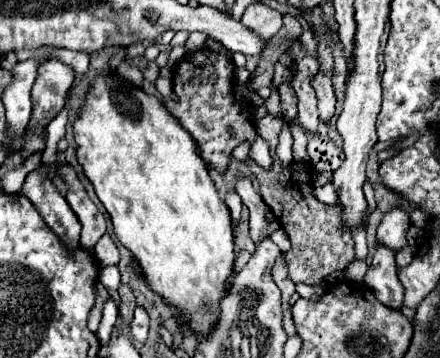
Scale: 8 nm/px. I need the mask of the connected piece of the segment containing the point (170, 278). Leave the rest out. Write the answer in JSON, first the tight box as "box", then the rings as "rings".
{"box":[74,76,236,336],"rings":[[[106,76],[106,78],[98,78],[92,88],[88,90],[86,102],[82,106],[80,118],[74,124],[74,134],[76,134],[76,144],[78,144],[78,162],[82,164],[88,180],[92,182],[96,196],[100,198],[100,202],[104,204],[106,212],[110,214],[112,226],[114,226],[114,234],[118,236],[120,244],[132,252],[132,256],[138,260],[138,266],[142,268],[146,286],[160,296],[168,308],[172,308],[176,312],[176,318],[180,318],[188,330],[194,336],[208,336],[214,328],[216,328],[216,318],[220,316],[220,300],[228,294],[228,286],[230,286],[230,278],[234,274],[234,262],[236,262],[236,250],[234,250],[234,228],[232,228],[232,218],[230,218],[230,210],[228,206],[222,202],[222,198],[218,196],[214,182],[206,170],[206,162],[200,158],[196,142],[192,140],[192,136],[178,124],[178,120],[152,96],[144,94],[142,90],[134,88],[132,84]]]}

